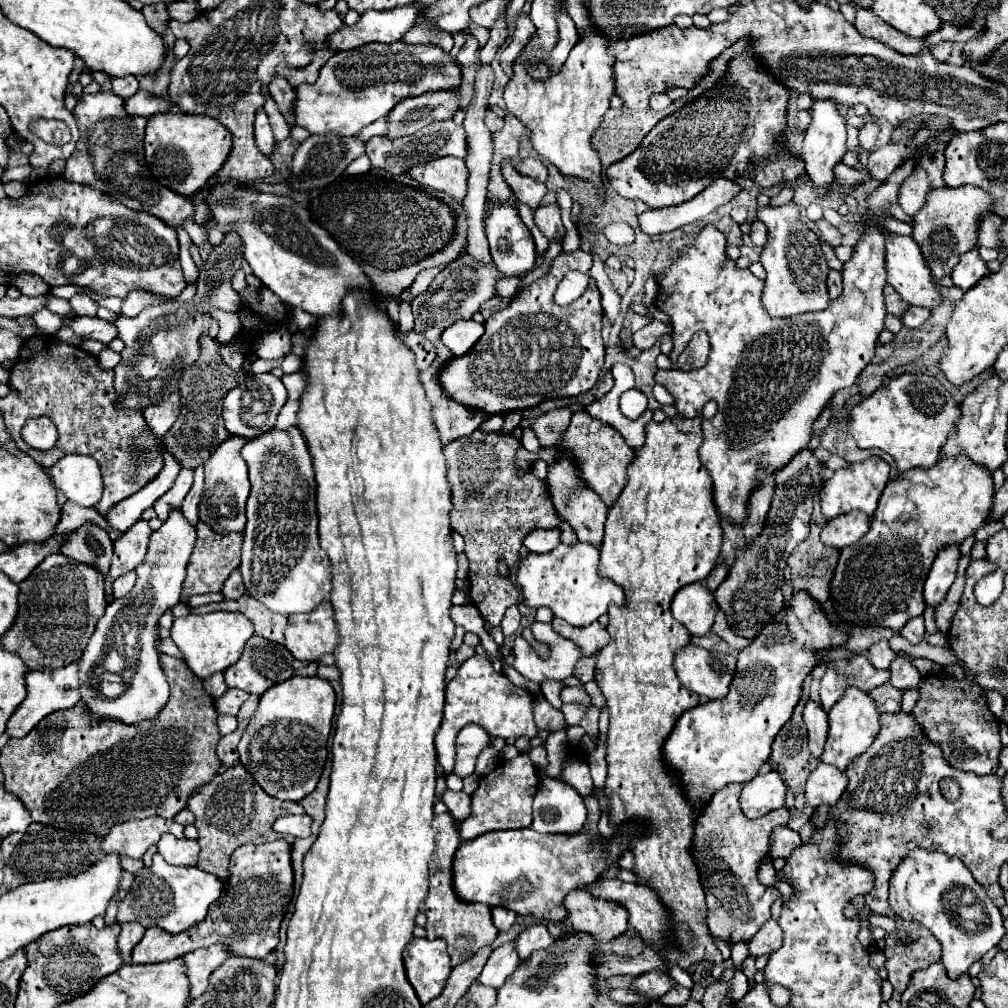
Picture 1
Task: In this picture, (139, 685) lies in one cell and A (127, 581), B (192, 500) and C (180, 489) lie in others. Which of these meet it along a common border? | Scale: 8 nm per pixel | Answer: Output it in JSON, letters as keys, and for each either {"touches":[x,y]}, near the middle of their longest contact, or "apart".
{"A":{"touches":[131,588]},"B":{"touches":[186,517]},"C":{"touches":[170,511]}}

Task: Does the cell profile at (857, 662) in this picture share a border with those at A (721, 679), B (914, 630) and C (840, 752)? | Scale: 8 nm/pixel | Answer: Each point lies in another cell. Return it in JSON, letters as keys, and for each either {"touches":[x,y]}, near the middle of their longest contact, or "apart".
{"A":"apart","B":"apart","C":{"touches":[843,693]}}

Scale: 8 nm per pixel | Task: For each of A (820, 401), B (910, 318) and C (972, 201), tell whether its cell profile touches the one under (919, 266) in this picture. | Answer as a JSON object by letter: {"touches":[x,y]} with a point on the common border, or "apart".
{"A":{"touches":[884,255]},"B":{"touches":[920,306]},"C":{"touches":[925,259]}}

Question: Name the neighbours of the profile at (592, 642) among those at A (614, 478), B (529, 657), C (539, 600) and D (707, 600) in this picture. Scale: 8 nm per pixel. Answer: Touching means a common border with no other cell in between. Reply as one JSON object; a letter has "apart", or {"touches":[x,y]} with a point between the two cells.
{"A":"apart","B":{"touches":[567,639]},"C":{"touches":[572,625]},"D":"apart"}

